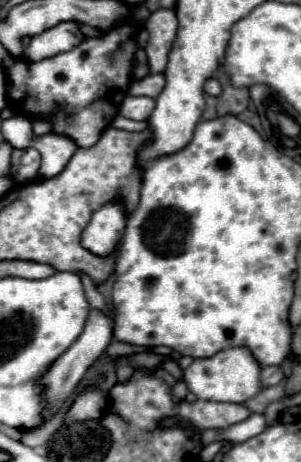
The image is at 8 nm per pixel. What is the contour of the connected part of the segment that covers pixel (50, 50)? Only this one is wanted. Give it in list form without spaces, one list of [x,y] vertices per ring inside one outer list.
[[[59,23],[41,35],[35,35],[29,43],[29,47],[23,51],[23,57],[29,61],[41,61],[47,57],[55,57],[59,53],[71,51],[75,45],[79,45],[85,39],[77,23]]]

